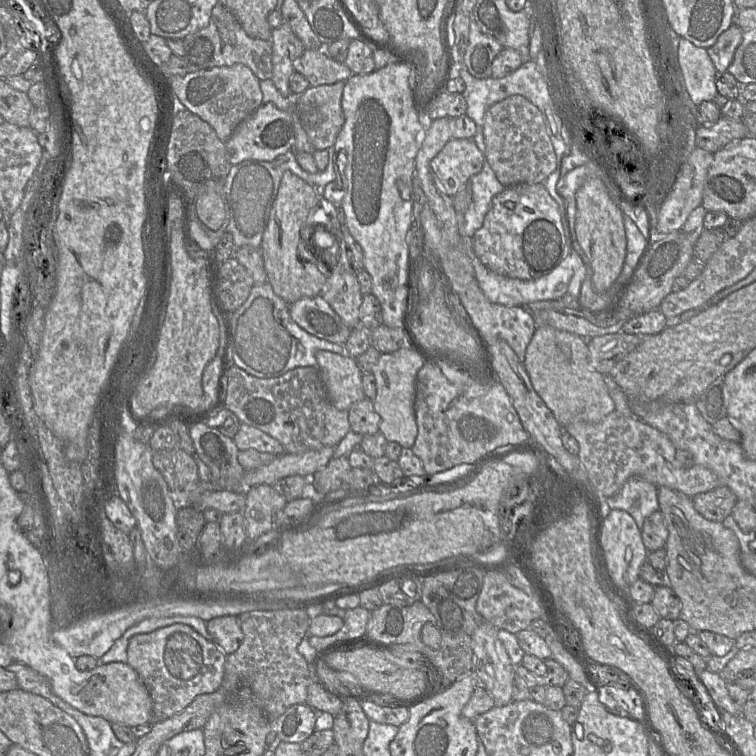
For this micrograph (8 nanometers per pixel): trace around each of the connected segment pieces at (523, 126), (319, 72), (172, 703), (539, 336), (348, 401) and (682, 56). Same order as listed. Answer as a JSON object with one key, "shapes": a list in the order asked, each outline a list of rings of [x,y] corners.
{"shapes":[[[[520,95],[509,96],[492,105],[484,116],[484,157],[504,187],[517,184],[542,184],[556,168],[556,156],[547,133],[541,112],[530,101]]],[[[305,49],[293,62],[293,67],[309,81],[311,87],[347,81],[353,75],[345,63],[335,61],[323,50]]],[[[185,624],[135,635],[129,641],[127,657],[127,663],[137,672],[151,696],[151,724],[179,713],[198,695],[216,691],[223,680],[226,660],[220,648]]],[[[551,326],[538,327],[527,346],[523,364],[533,388],[562,427],[566,427],[572,422],[596,423],[615,410],[615,403],[605,383],[605,375],[595,370],[589,362],[589,349],[586,339]]],[[[319,350],[315,357],[328,397],[335,408],[348,411],[354,403],[366,398],[362,387],[363,374],[355,358],[325,350]]],[[[681,38],[678,47],[678,63],[692,101],[697,106],[704,101],[713,101],[719,94],[715,84],[717,70],[707,49],[697,47]]]]}

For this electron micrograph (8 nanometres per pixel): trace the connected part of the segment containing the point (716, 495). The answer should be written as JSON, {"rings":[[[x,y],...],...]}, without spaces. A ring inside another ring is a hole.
{"rings":[[[720,486],[691,498],[698,513],[706,519],[717,522],[723,522],[731,515],[737,502],[736,495],[727,486]]]}

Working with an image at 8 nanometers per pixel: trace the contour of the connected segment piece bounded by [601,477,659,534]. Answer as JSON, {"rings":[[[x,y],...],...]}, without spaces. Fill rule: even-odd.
{"rings":[[[632,477],[626,481],[616,495],[601,499],[607,511],[619,509],[629,513],[641,534],[645,519],[659,510],[658,488],[639,477]]]}

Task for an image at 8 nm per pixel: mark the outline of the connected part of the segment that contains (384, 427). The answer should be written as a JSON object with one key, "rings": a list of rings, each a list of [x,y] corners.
{"rings":[[[402,348],[380,355],[371,373],[375,377],[376,397],[373,407],[380,416],[379,431],[388,442],[397,442],[403,448],[412,448],[417,437],[417,423],[414,411],[416,377],[425,364],[421,356],[411,348]]]}

